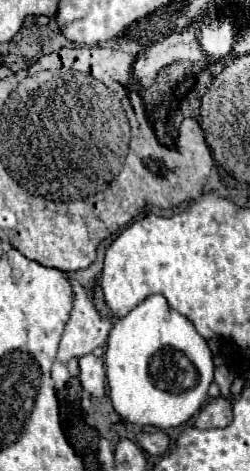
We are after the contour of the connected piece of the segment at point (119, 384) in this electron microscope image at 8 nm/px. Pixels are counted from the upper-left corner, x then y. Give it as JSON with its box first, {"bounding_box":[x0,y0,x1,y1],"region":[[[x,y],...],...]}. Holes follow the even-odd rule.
{"bounding_box":[105,294,213,430],"region":[[[151,294],[139,306],[135,306],[127,316],[119,318],[107,338],[107,352],[105,352],[105,370],[109,380],[109,392],[113,408],[119,416],[127,422],[139,426],[157,426],[166,430],[173,426],[181,426],[191,416],[195,416],[205,398],[207,388],[213,382],[213,362],[211,362],[211,348],[201,334],[197,334],[193,322],[183,314],[177,314],[161,294]],[[163,348],[179,350],[183,354],[199,354],[199,380],[197,386],[189,390],[169,392],[159,390],[151,376],[149,376],[149,362],[151,356]]]}

